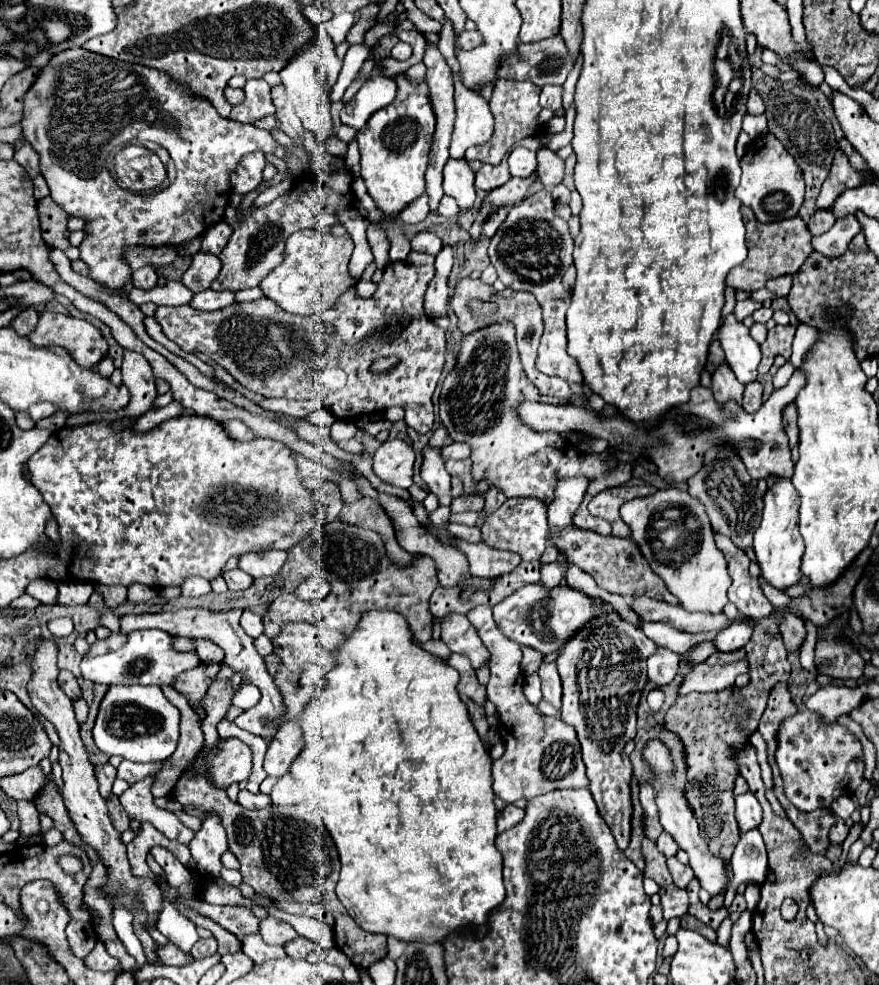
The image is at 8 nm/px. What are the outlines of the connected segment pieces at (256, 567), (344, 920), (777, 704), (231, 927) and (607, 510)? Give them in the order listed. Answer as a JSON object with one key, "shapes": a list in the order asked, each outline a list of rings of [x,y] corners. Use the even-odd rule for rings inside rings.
{"shapes":[[[[259,551],[259,553],[245,553],[239,557],[237,567],[251,577],[271,577],[277,575],[287,559],[285,551]]],[[[345,909],[343,917],[335,917],[335,945],[361,969],[367,969],[387,955],[387,937],[363,933],[363,929],[351,921]]],[[[779,683],[775,685],[775,689],[771,689],[769,693],[769,701],[761,716],[758,731],[763,735],[767,747],[769,747],[769,763],[773,765],[773,753],[775,753],[775,729],[779,729],[779,721],[783,721],[783,717],[789,717],[791,713],[795,713],[797,707],[791,699],[791,693],[787,689],[787,683]]],[[[185,901],[183,905],[191,905],[191,909],[199,909],[205,917],[219,923],[223,929],[233,933],[237,939],[243,939],[247,933],[257,933],[259,923],[257,917],[249,913],[249,909],[233,909],[233,907],[211,907],[199,901]]],[[[613,487],[601,491],[589,503],[589,513],[601,519],[607,519],[612,526],[612,536],[627,538],[631,535],[629,527],[620,517],[619,509],[625,501],[641,495],[655,493],[655,487]]]]}

